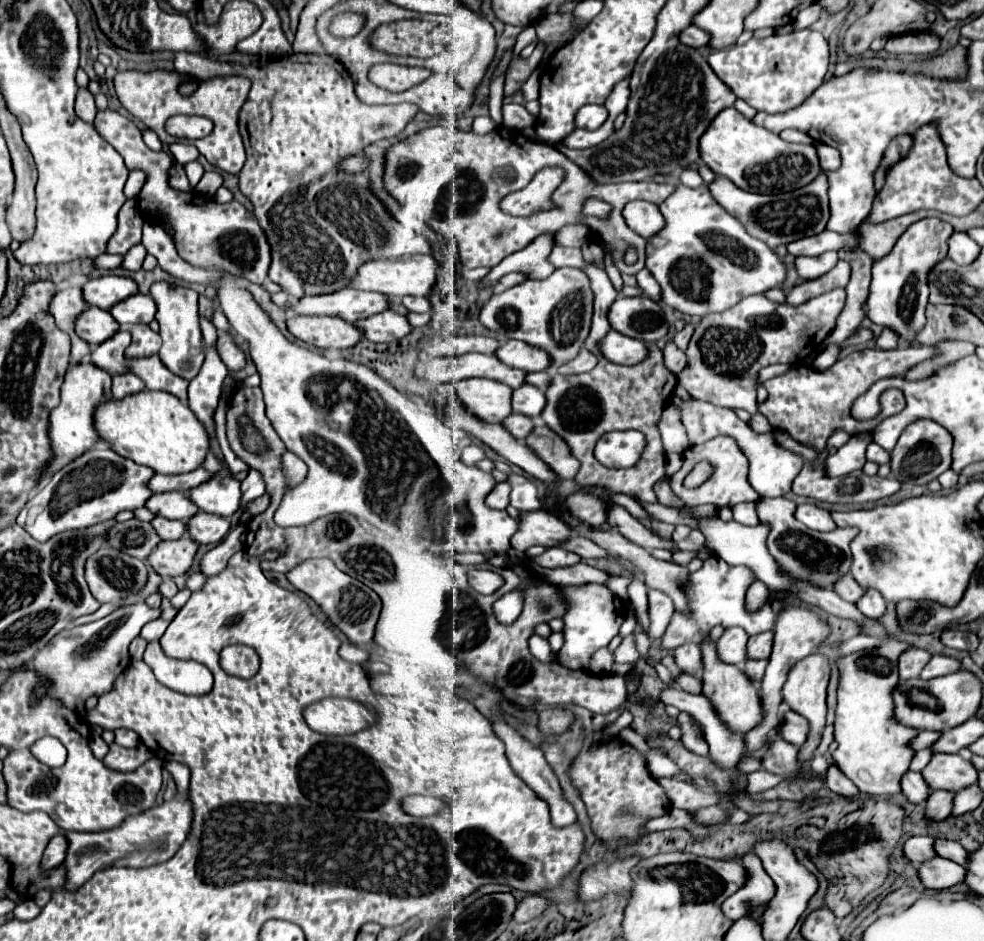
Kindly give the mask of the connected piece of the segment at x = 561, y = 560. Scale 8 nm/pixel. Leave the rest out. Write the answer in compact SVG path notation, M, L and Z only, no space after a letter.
M549 548L545 550L541 556L533 558L535 564L543 566L543 568L559 568L559 566L571 566L579 562L579 556L561 548Z

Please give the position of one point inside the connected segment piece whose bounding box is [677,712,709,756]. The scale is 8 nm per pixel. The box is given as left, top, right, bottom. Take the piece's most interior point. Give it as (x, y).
(691, 737)

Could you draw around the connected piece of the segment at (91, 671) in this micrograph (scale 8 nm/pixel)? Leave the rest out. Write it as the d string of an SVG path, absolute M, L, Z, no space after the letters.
M135 604L117 608L105 618L91 622L87 626L75 626L61 630L33 660L39 674L47 680L47 692L59 698L71 710L83 712L85 700L89 696L101 696L109 692L113 686L113 678L125 670L129 664L129 644L139 636L141 628L157 620L161 616L161 608L149 608L147 604Z

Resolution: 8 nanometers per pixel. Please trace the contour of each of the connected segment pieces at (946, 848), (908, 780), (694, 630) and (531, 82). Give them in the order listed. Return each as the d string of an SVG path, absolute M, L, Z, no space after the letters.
M935 840L933 848L935 848L935 852L941 858L949 858L949 860L959 862L959 864L967 862L967 852L963 850L963 846L959 842L953 842L953 840Z
M905 772L901 778L901 792L905 798L913 804L921 804L929 796L929 786L925 784L923 776L919 772Z
M709 556L703 560L703 566L687 576L687 582L681 586L681 590L687 596L687 608L675 610L673 618L661 638L661 646L665 650L675 650L687 642L701 644L703 638L711 632L715 626L743 628L749 636L767 632L773 628L773 608L769 604L761 606L759 610L751 612L745 608L745 592L749 584L753 582L753 572L745 566L729 566L727 562L721 562L717 556Z
M535 70L535 72L529 76L529 80L521 86L521 92L523 92L525 102L537 100L537 96L539 96L539 70Z

